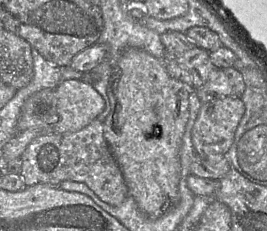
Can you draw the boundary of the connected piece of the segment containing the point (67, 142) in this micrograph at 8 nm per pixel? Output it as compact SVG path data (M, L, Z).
M93 120L76 132L44 133L26 147L21 157L19 173L25 186L35 184L57 185L63 181L86 184L102 201L119 206L128 196L122 172L111 154L104 138L103 122Z

